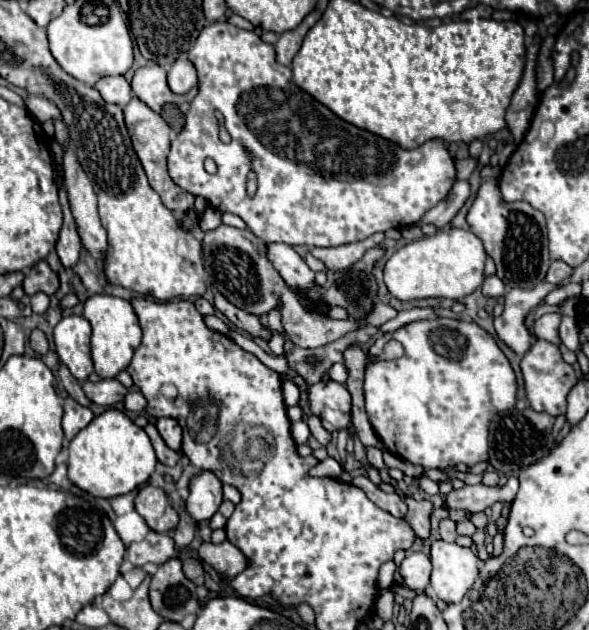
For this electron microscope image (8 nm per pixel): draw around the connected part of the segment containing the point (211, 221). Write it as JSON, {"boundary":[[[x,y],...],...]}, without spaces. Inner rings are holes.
{"boundary":[[[208,207],[204,213],[202,213],[202,219],[200,219],[200,229],[206,233],[206,231],[212,231],[216,229],[218,225],[222,223],[222,213],[214,207]]]}

